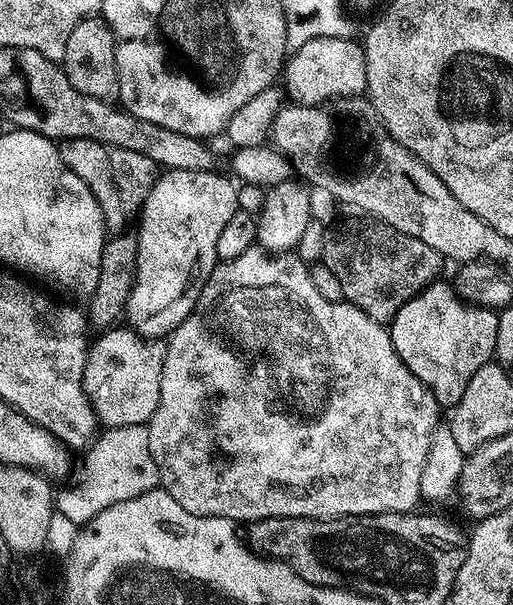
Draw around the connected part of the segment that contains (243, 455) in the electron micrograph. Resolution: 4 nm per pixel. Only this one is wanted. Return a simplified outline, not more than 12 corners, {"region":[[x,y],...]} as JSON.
{"region":[[295,253],[217,262],[146,426],[240,525],[411,512],[442,408]]}

